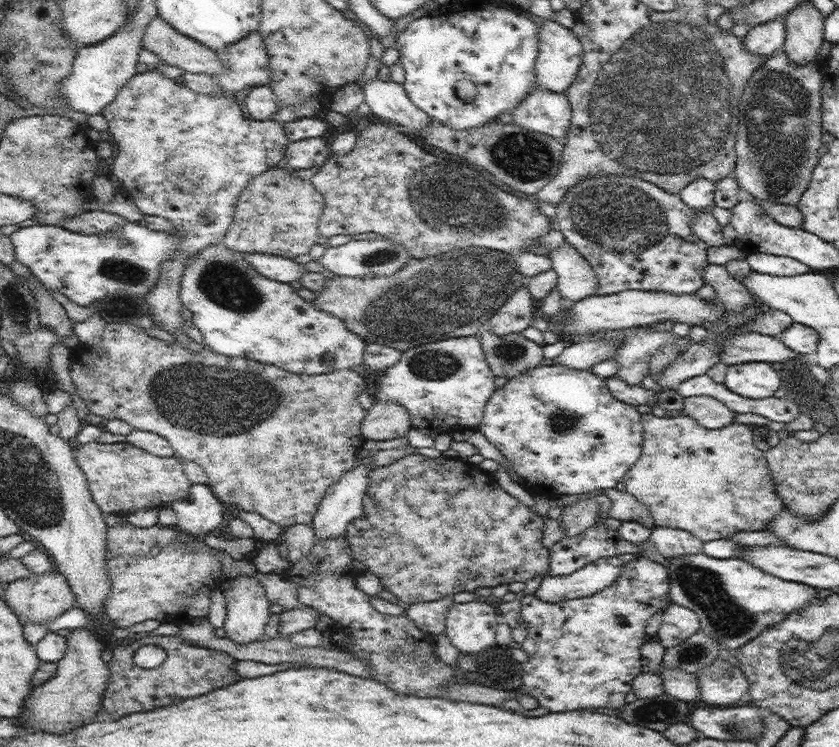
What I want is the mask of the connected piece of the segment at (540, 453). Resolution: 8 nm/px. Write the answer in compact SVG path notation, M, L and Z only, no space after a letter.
M551 364L551 366L535 366L511 380L507 380L503 384L503 388L497 388L489 402L485 404L485 410L483 410L483 420L481 424L475 428L479 430L499 452L501 456L511 464L511 468L515 470L515 474L521 478L523 486L531 492L531 494L537 494L537 496L543 496L543 498L561 498L563 494L587 494L591 490L611 490L611 488L619 488L621 486L621 480L625 476L625 472L637 462L639 454L641 454L641 444L643 444L643 424L641 424L641 414L635 410L635 406L627 404L627 402L619 402L609 390L607 390L607 384L605 380L601 380L599 376L595 376L595 372L591 370L573 370L573 368L567 368L563 364Z

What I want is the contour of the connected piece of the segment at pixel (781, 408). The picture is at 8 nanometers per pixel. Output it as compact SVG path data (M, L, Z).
M701 374L701 376L695 376L695 378L689 378L685 382L681 382L677 388L675 388L683 398L689 398L689 396L711 396L711 398L717 398L721 400L729 410L737 412L737 414L759 414L763 418L769 418L773 422L791 422L795 420L801 412L799 412L799 406L791 400L791 398L761 398L761 400L753 400L753 398L743 398L731 390L727 390L725 384L717 384L713 382L707 374Z

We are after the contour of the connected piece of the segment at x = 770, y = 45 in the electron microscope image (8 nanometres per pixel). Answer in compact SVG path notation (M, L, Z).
M775 18L771 22L757 24L749 30L749 34L743 40L745 48L757 56L769 58L771 54L777 54L785 46L785 18Z

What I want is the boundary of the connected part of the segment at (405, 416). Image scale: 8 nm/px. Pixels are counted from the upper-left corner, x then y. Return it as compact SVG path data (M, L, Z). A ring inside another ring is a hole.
M373 402L363 416L361 436L365 440L393 440L409 436L411 416L405 406L397 402Z

